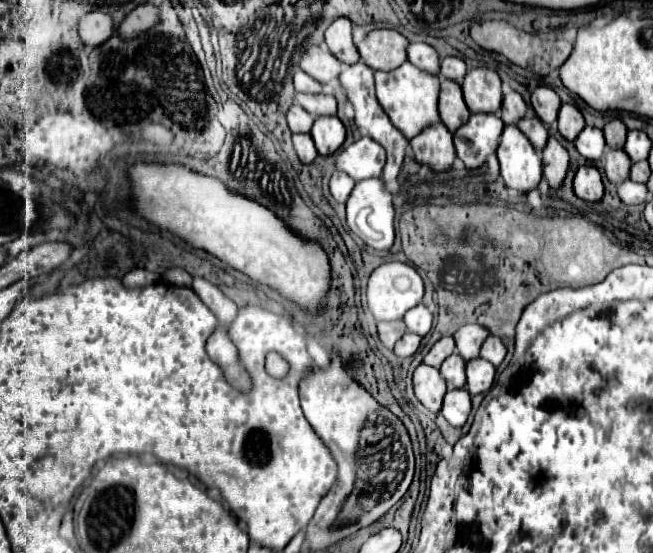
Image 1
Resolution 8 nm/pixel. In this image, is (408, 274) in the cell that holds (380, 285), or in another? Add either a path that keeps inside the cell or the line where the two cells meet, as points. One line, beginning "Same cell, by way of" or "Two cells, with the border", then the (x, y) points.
Same cell, by way of (387, 275)

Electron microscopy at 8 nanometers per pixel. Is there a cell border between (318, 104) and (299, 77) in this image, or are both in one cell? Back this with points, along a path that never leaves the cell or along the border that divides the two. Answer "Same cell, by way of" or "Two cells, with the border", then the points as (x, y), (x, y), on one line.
Two cells, with the border (295, 91), (307, 92), (312, 94), (319, 94), (323, 92)

